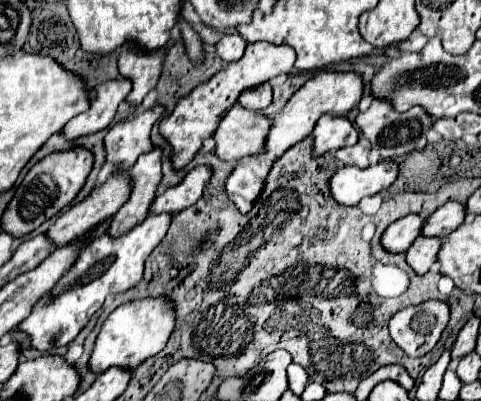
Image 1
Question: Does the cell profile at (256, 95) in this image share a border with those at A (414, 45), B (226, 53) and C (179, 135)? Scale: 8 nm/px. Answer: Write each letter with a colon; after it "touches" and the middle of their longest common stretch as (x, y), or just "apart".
A: apart
B: apart
C: touches (250, 87)

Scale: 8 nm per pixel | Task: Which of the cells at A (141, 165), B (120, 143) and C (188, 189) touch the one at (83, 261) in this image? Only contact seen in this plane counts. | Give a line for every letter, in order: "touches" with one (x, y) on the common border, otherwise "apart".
A: touches (127, 231)
B: apart
C: touches (161, 213)

